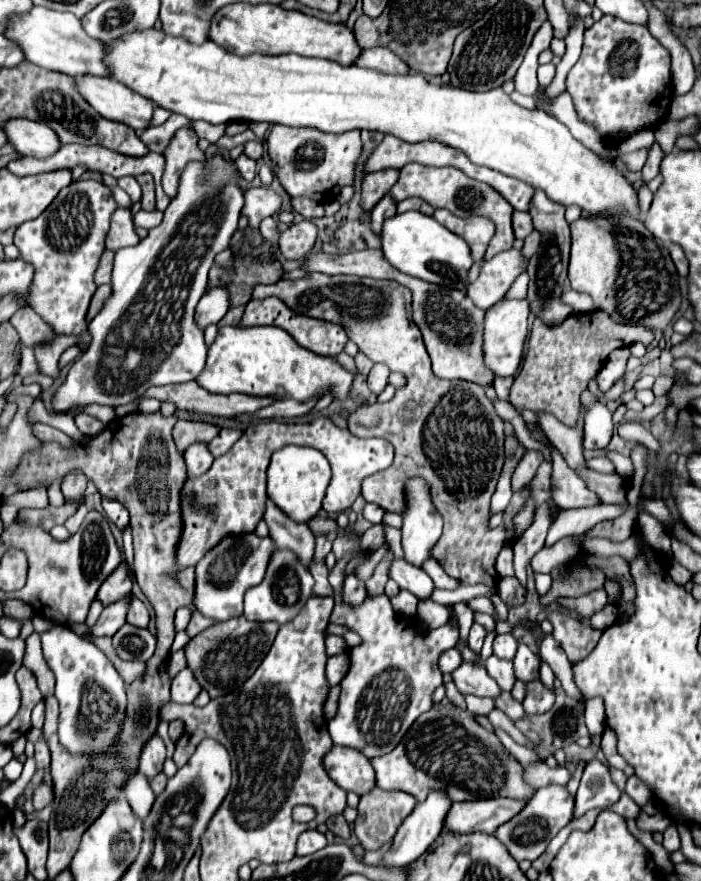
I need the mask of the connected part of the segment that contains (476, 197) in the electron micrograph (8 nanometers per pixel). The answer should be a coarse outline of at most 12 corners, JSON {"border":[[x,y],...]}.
{"border":[[406,164],[390,194],[496,226],[484,260],[510,250],[514,208],[456,168]]}

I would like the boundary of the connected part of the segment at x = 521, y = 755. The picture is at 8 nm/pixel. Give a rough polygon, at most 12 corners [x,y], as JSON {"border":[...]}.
{"border":[[496,730],[504,748],[524,766],[542,762],[542,758],[516,744],[506,732]]}

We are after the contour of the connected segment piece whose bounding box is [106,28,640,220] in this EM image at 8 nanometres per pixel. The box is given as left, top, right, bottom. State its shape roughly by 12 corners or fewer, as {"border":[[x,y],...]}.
{"border":[[142,30],[112,78],[210,124],[438,140],[586,216],[624,170],[502,88]]}

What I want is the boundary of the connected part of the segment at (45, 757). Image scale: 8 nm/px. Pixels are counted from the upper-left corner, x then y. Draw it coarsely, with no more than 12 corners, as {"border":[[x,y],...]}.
{"border":[[44,738],[36,742],[36,768],[48,768],[50,752]]}

